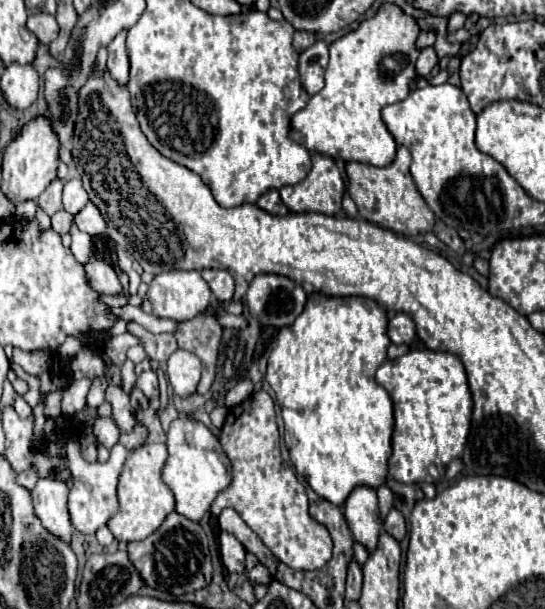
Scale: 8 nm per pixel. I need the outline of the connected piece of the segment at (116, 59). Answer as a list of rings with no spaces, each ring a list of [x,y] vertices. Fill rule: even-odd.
[[[120,32],[108,46],[108,74],[118,86],[126,86],[128,82],[128,54],[126,54],[126,32]]]

